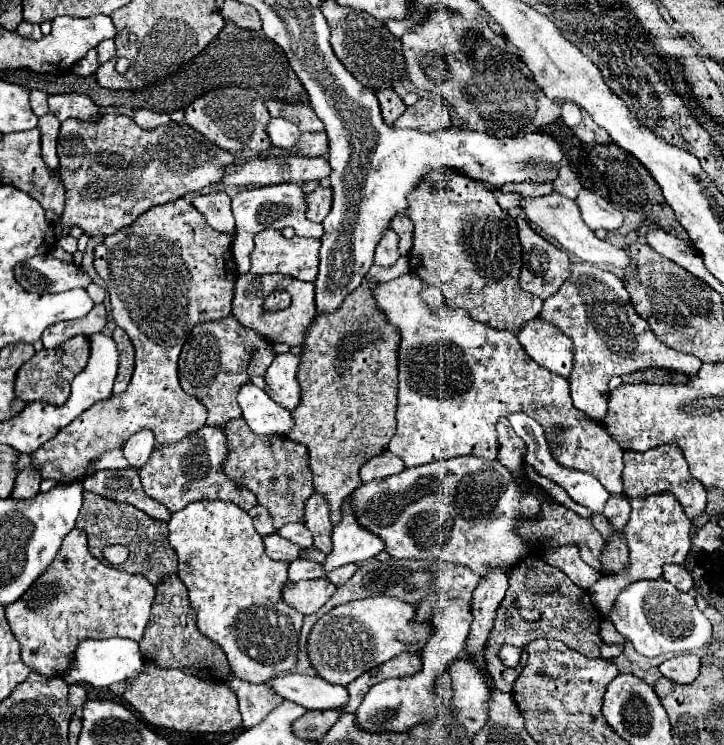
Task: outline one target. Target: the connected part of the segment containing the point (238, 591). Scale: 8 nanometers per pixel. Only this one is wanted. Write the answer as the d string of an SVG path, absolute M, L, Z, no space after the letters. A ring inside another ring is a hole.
M193 501L179 513L173 513L167 527L169 543L179 559L177 575L187 587L197 629L223 649L231 665L231 673L249 683L263 683L267 677L275 677L285 671L289 673L297 665L297 637L303 615L285 605L281 597L283 585L287 583L289 563L267 557L263 537L255 531L251 517L235 503Z

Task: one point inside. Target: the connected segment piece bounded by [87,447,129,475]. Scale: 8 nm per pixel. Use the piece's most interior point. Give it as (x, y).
(113, 459)

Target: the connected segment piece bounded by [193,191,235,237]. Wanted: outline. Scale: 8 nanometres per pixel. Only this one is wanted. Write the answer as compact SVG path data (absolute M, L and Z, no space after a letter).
M215 191L193 201L195 209L207 219L207 223L221 233L235 237L235 221L229 213L229 195L225 191Z

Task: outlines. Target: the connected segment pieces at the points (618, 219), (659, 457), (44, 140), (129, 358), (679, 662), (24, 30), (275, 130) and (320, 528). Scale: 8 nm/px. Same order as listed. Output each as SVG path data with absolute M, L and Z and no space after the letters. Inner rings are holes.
M583 189L577 197L577 205L581 209L583 221L593 229L607 229L607 231L615 231L623 225L623 215L621 211L617 211L607 199L599 197L597 193Z
M659 445L653 447L645 453L637 453L637 451L625 451L623 453L623 493L629 499L643 499L649 495L659 495L659 493L673 493L685 515L689 519L699 517L705 511L705 503L707 503L707 491L703 489L703 485L699 485L699 481L695 481L687 469L687 461L681 453L681 449L677 445Z
M53 113L43 115L43 117L39 119L39 123L37 123L37 129L41 131L41 153L43 153L45 163L47 163L49 169L53 169L53 171L59 169L59 159L57 159L57 151L55 151L59 127L61 127L61 123L57 121L57 117L55 117Z
M117 327L113 331L113 341L117 343L117 349L119 349L119 373L117 373L117 379L115 379L113 393L121 393L121 391L127 389L129 379L133 375L135 353L133 353L133 343L131 343L131 339L127 337L127 333L123 329Z
M679 655L659 665L659 671L675 683L693 683L699 677L699 657Z
M21 21L21 25L17 27L17 33L21 37L25 37L25 39L37 39L37 35L43 35L41 29L39 29L39 25L33 25L29 21Z
M271 119L267 125L267 133L271 137L271 143L275 147L287 149L291 153L299 153L297 149L297 139L301 135L299 127L287 119Z
M313 493L305 501L305 515L301 523L313 533L313 547L317 547L321 553L331 553L331 521L329 521L329 507L323 495Z

